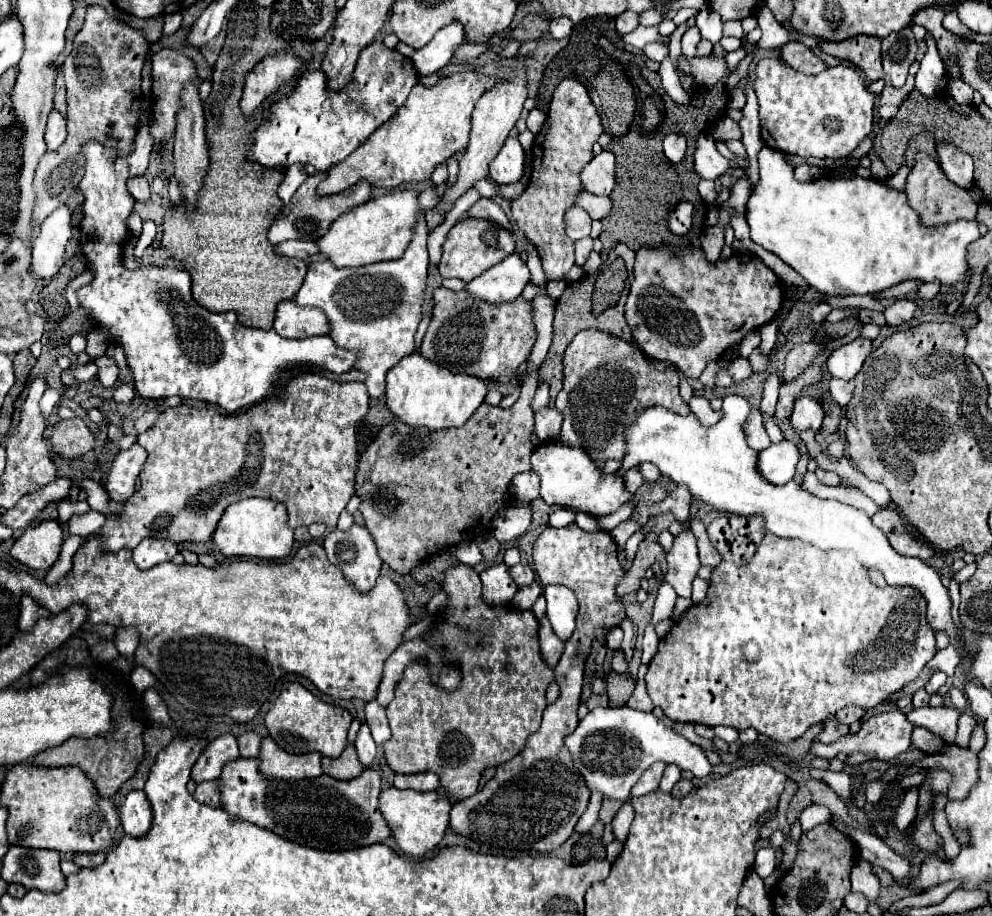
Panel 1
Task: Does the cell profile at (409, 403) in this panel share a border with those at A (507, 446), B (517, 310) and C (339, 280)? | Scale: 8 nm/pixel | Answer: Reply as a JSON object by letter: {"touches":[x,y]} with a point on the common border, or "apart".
{"A":{"touches":[440,429]},"B":{"touches":[452,371]},"C":{"touches":[392,367]}}

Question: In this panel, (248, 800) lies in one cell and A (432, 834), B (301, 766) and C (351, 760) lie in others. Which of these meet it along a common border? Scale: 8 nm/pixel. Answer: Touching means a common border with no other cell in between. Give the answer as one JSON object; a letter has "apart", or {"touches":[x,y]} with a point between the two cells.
{"A":{"touches":[382,812]},"B":{"touches":[283,779]},"C":{"touches":[342,780]}}

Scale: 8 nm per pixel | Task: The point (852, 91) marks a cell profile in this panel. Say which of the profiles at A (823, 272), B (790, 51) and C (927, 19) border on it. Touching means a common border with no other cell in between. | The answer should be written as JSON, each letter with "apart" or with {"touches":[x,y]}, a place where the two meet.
{"A":{"touches":[774,148]},"B":{"touches":[801,71]},"C":"apart"}

